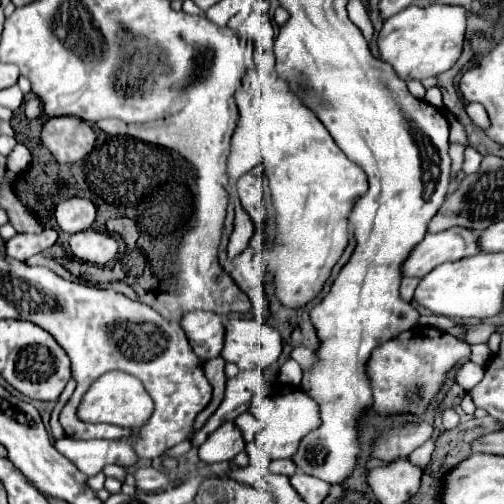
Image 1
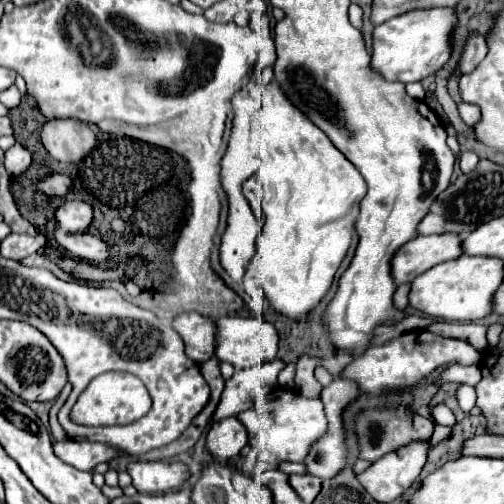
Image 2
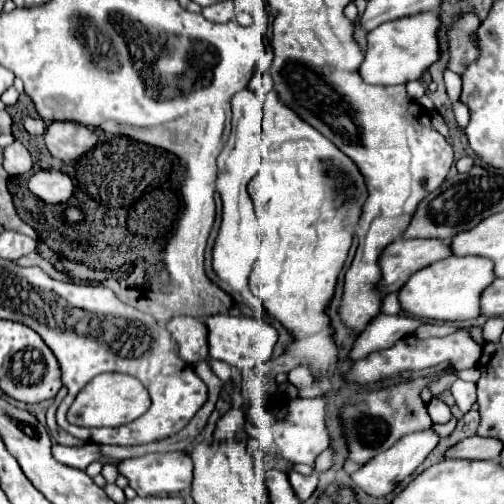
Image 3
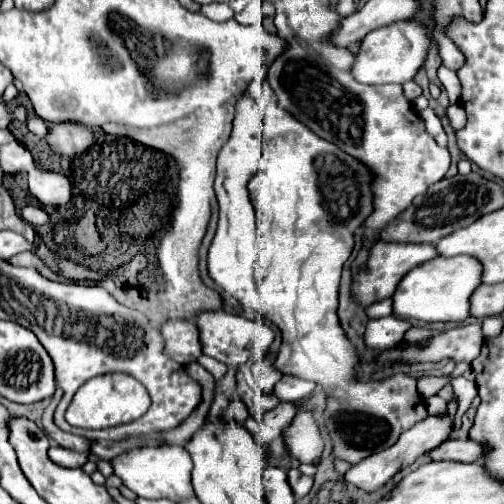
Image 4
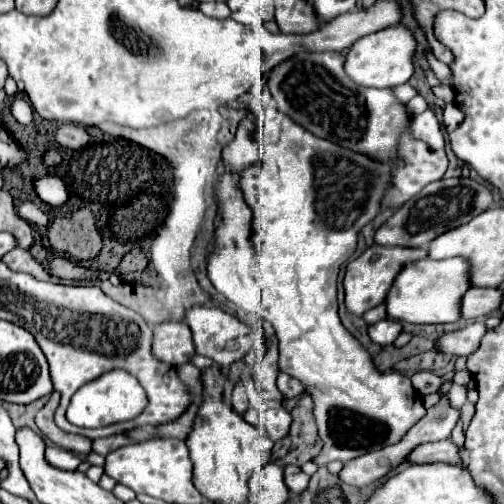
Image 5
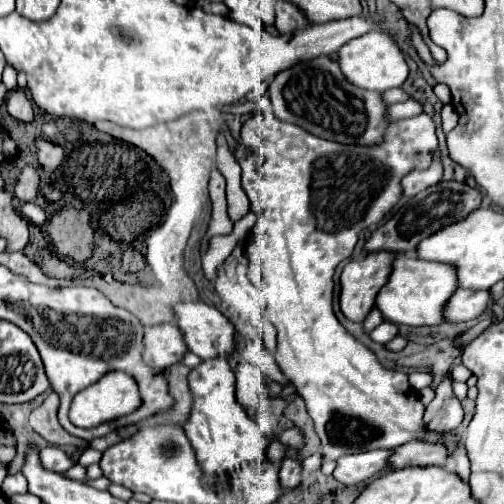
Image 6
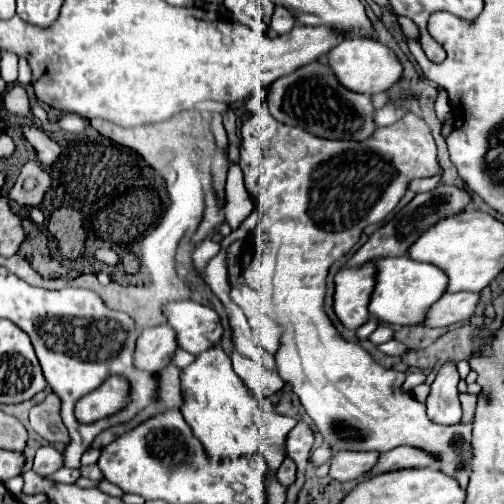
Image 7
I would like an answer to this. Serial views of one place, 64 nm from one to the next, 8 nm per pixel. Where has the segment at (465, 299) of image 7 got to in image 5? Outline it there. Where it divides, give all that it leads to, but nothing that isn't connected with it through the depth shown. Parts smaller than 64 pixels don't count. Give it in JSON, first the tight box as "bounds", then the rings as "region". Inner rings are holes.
{"bounds":[460,288,502,320],"region":[[[470,288],[460,302],[460,316],[464,320],[484,318],[486,314],[498,310],[502,292],[498,288]]]}

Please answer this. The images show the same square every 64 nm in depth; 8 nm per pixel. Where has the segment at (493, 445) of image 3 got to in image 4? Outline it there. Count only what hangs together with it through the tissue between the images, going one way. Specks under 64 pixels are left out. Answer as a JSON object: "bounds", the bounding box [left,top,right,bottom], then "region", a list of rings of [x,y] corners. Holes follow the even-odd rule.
{"bounds":[426,440,484,462],"region":[[[446,440],[438,444],[436,448],[428,450],[426,456],[436,462],[436,460],[452,460],[452,462],[478,462],[482,460],[484,446],[472,442],[472,440]]]}

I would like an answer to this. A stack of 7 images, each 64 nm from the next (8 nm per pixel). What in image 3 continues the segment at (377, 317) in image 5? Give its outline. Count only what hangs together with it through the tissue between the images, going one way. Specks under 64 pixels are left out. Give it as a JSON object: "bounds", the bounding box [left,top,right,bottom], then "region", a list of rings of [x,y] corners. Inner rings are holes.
{"bounds":[382,292,400,314],"region":[[[398,292],[394,294],[388,294],[384,300],[382,300],[382,314],[398,314],[400,312],[400,306],[398,306]]]}

